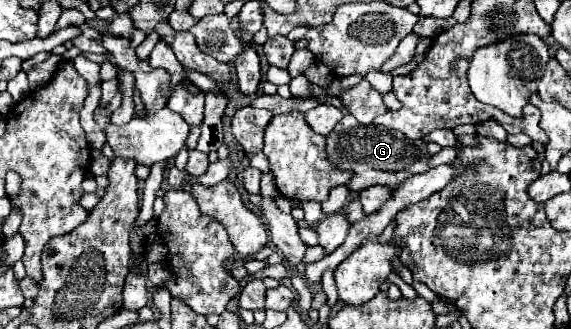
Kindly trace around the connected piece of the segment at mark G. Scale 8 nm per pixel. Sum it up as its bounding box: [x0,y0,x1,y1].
[325,113,431,193]

